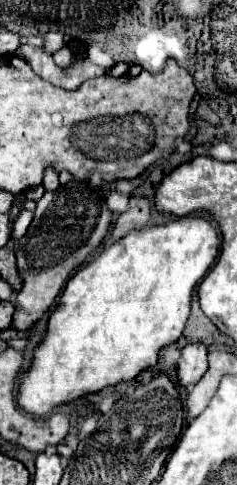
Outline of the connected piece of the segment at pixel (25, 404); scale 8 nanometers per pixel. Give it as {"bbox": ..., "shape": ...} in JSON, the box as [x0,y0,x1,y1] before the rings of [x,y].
{"bbox":[17,214,221,416],"shape":[[[195,214],[175,218],[163,226],[133,230],[105,248],[93,262],[81,266],[67,282],[55,312],[49,316],[47,332],[33,350],[29,370],[19,374],[17,404],[21,410],[33,416],[45,416],[63,404],[117,386],[119,382],[129,382],[137,378],[139,372],[153,368],[159,360],[159,350],[181,336],[189,318],[193,288],[217,258],[219,244],[221,238],[213,222]]]}

